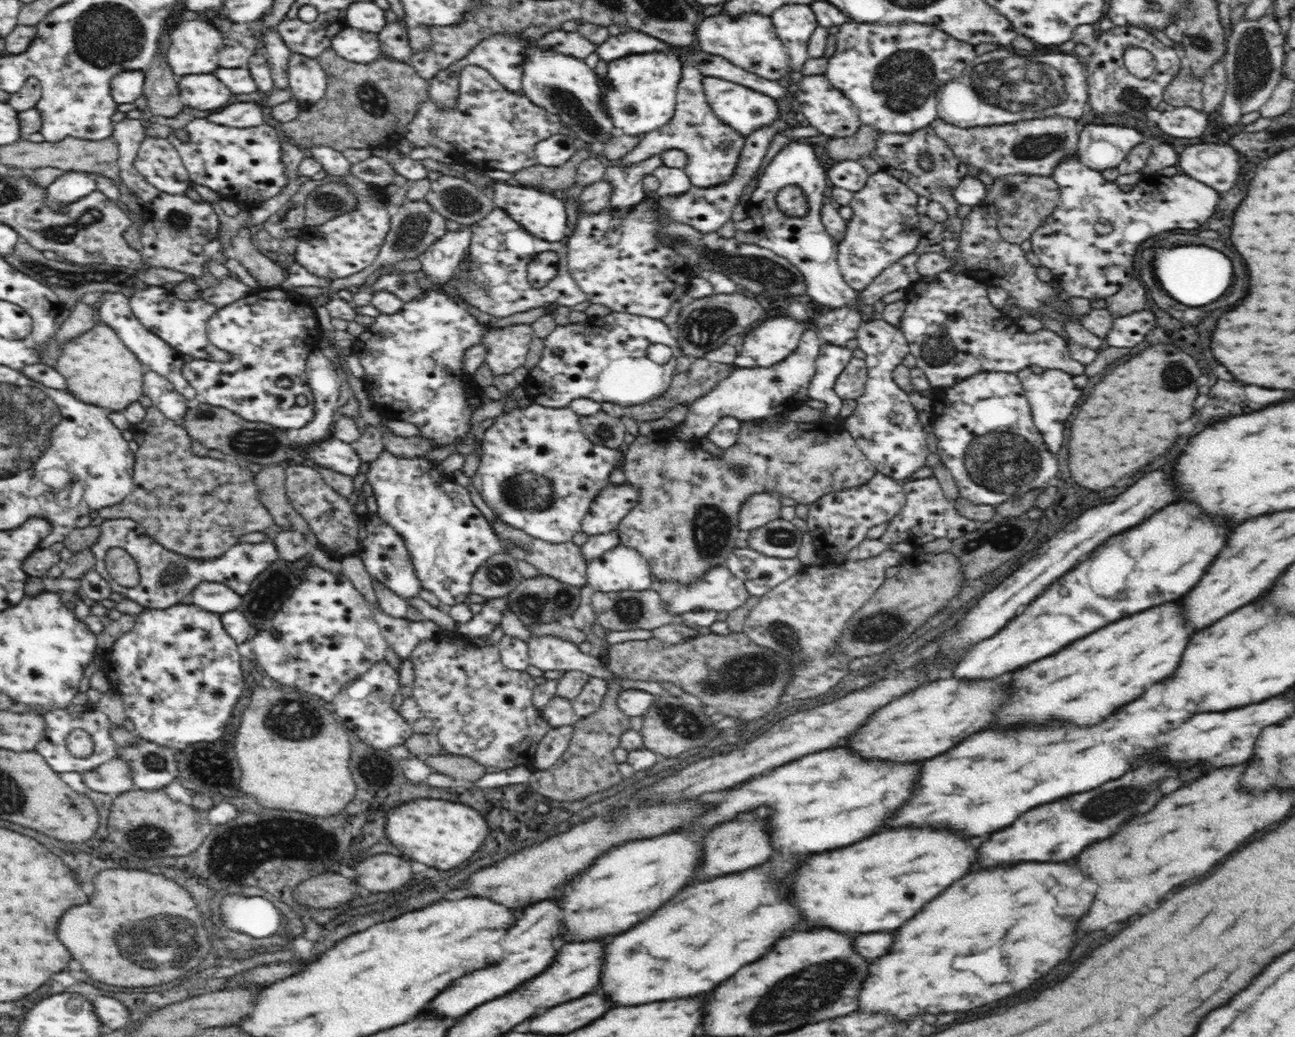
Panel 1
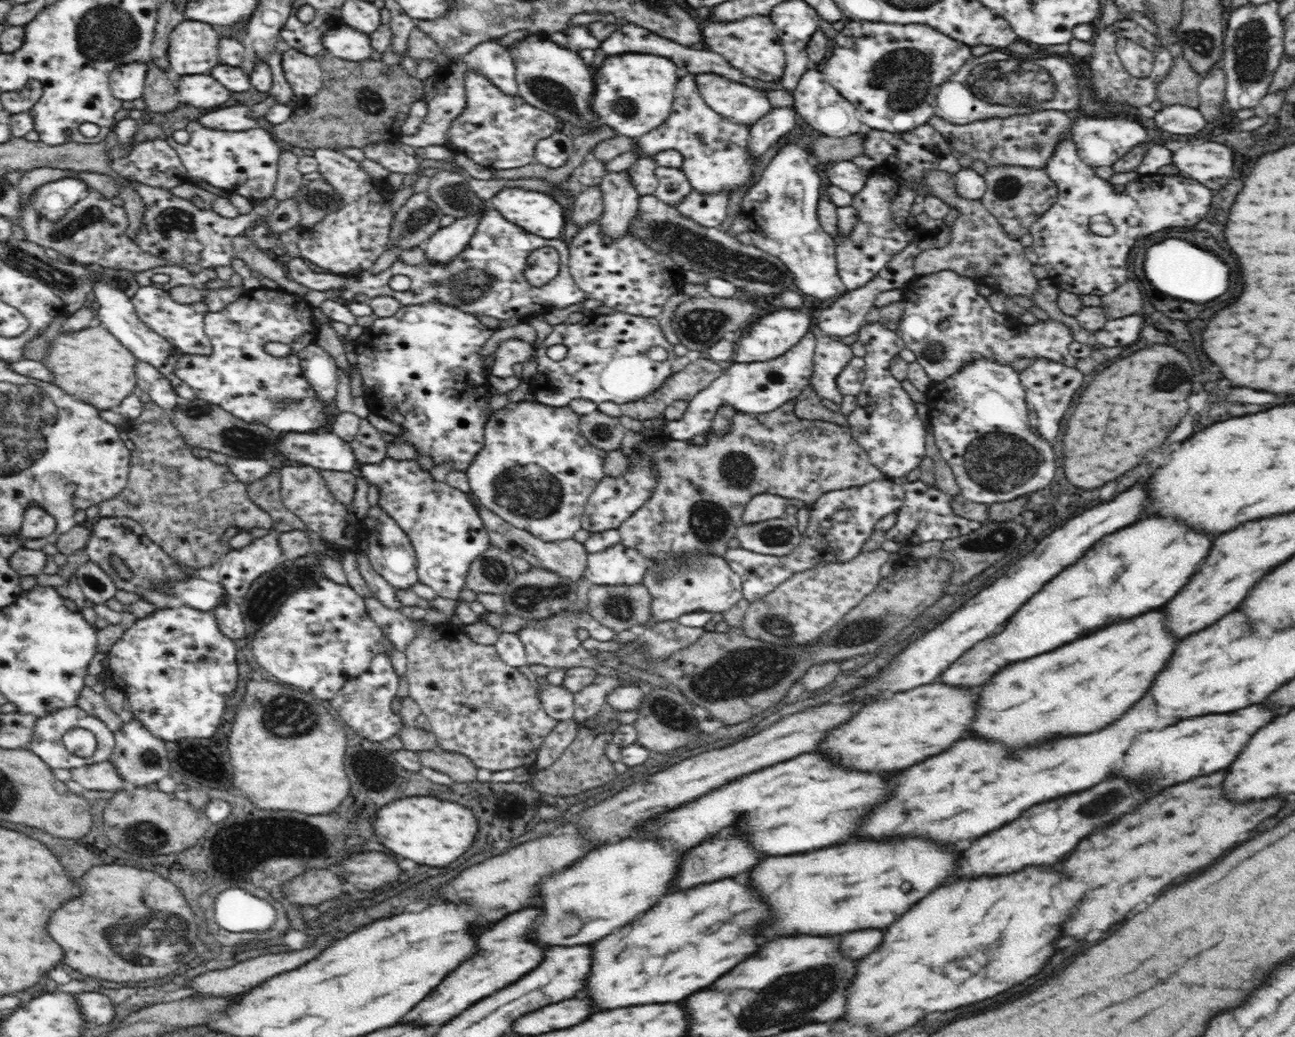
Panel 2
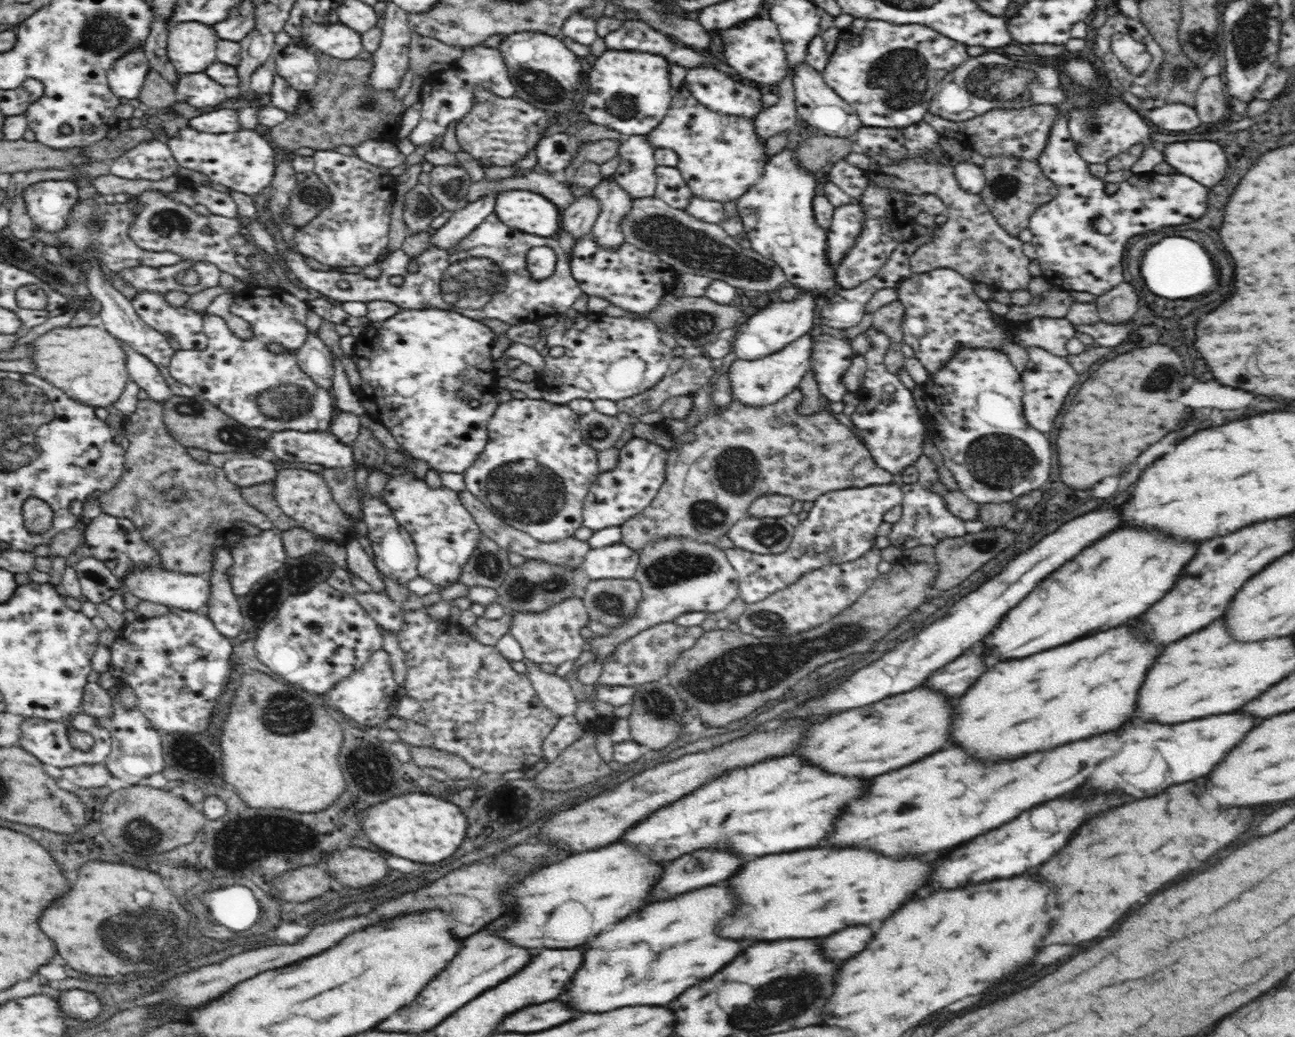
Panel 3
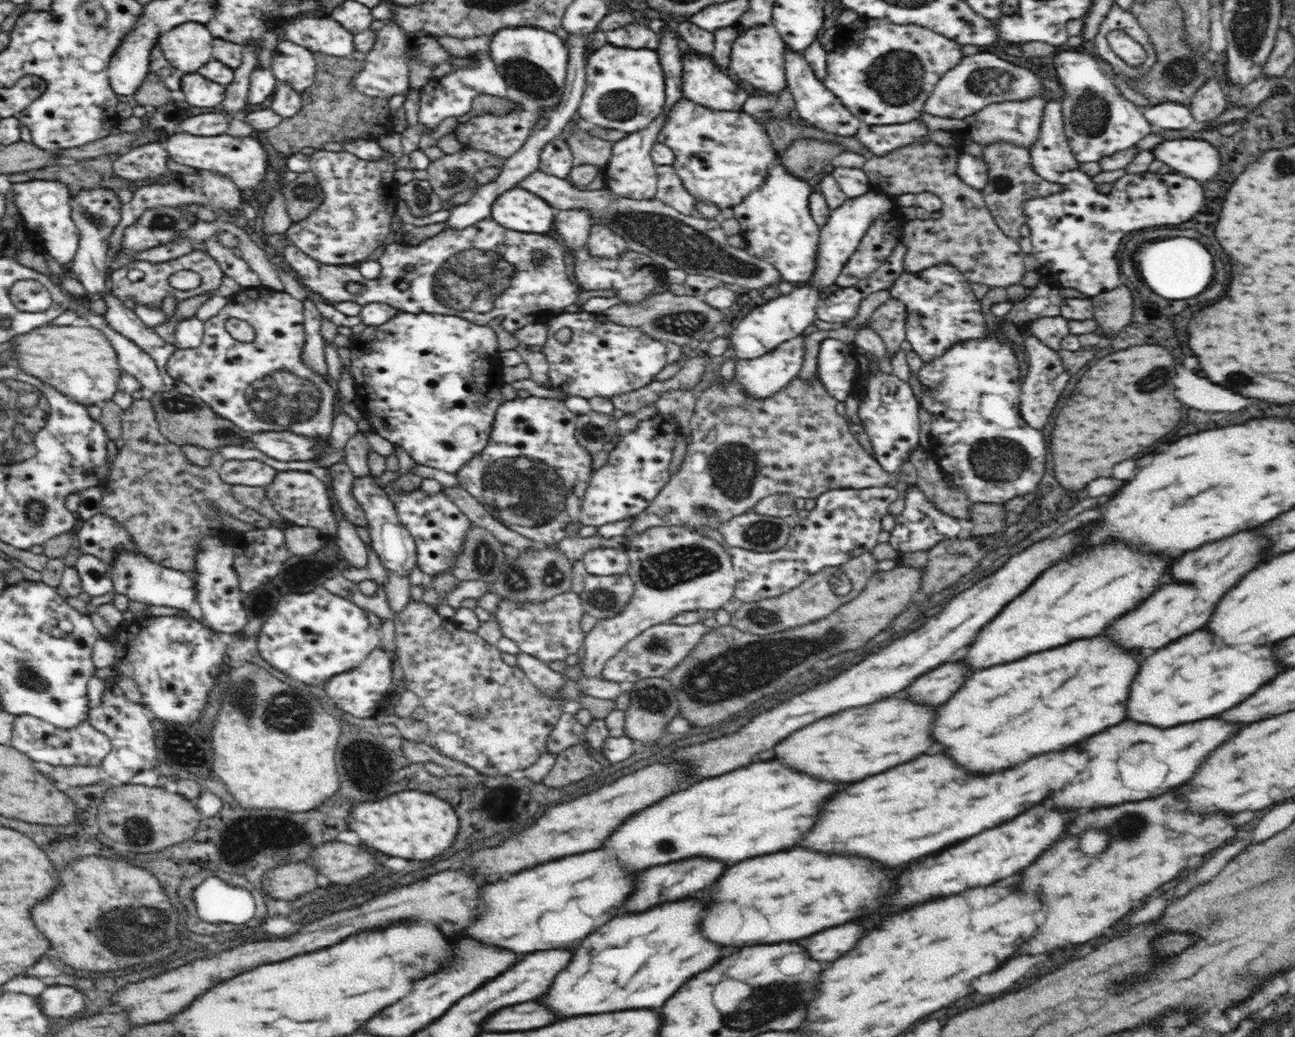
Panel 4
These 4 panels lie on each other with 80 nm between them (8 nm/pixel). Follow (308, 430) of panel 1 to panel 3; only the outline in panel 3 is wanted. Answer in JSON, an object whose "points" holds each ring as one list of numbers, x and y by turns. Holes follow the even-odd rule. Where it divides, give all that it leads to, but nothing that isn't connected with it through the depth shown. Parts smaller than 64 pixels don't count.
{"points":[[312,308,306,312,306,327,309,328,308,340,298,349,296,356,302,371,322,388,331,390,333,370,332,352,317,335,323,319]]}

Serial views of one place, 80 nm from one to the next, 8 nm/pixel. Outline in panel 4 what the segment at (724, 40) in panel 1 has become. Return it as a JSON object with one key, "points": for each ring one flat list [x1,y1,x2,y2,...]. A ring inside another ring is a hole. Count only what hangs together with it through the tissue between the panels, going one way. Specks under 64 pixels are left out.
{"points":[[773,24,745,29,731,46,729,74,748,89,762,90,768,96,780,96,787,89,784,44]]}

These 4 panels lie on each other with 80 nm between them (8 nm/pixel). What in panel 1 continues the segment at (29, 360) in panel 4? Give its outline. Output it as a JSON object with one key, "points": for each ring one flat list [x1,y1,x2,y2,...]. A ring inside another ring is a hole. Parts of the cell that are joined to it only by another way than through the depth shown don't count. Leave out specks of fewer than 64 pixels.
{"points":[[97,323,84,334,64,340,58,350,60,358,56,360,55,371,66,383,65,390,78,400,108,411,122,411,144,393,142,374,146,368,108,325]]}

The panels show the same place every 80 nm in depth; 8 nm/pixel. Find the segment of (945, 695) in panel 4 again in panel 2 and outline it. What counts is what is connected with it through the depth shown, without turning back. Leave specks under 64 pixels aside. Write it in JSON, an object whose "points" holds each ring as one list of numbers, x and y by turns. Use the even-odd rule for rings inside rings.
{"points":[[1146,518,1130,528,1104,536,1082,560,1054,576,1038,596,1022,604,1001,631,977,642,942,671,935,682,972,688,986,682,1006,664,1052,652,1066,642,1158,608,1188,582,1198,570,1198,564,1206,558,1210,546,1210,536,1192,532,1172,518]]}

